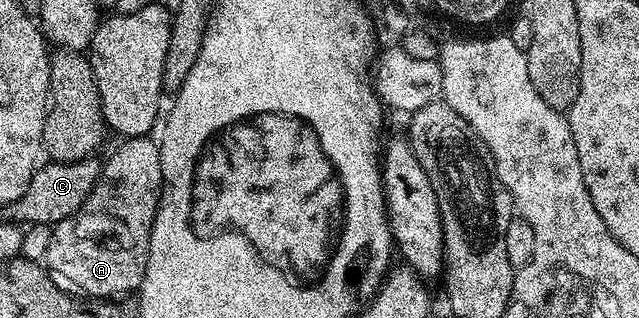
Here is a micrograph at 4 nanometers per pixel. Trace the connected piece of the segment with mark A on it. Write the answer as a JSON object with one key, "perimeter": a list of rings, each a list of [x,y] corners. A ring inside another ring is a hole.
{"perimeter":[[[149,136],[144,138],[126,138],[120,144],[122,146],[119,147],[109,159],[104,159],[101,167],[101,179],[95,184],[95,188],[87,196],[87,200],[84,204],[82,204],[82,206],[80,206],[71,216],[67,216],[67,220],[63,220],[52,227],[53,235],[51,236],[51,244],[47,248],[43,262],[49,271],[50,278],[53,279],[53,283],[55,283],[60,290],[64,290],[66,294],[84,296],[89,300],[94,300],[93,298],[117,298],[120,294],[131,293],[132,290],[133,293],[140,291],[141,281],[145,278],[145,265],[147,264],[147,252],[149,251],[149,237],[151,236],[153,221],[157,215],[157,207],[161,205],[161,181],[163,180],[163,172],[161,171],[161,148],[160,145]],[[104,238],[110,238],[117,246],[104,246],[104,244],[101,243]]]}

